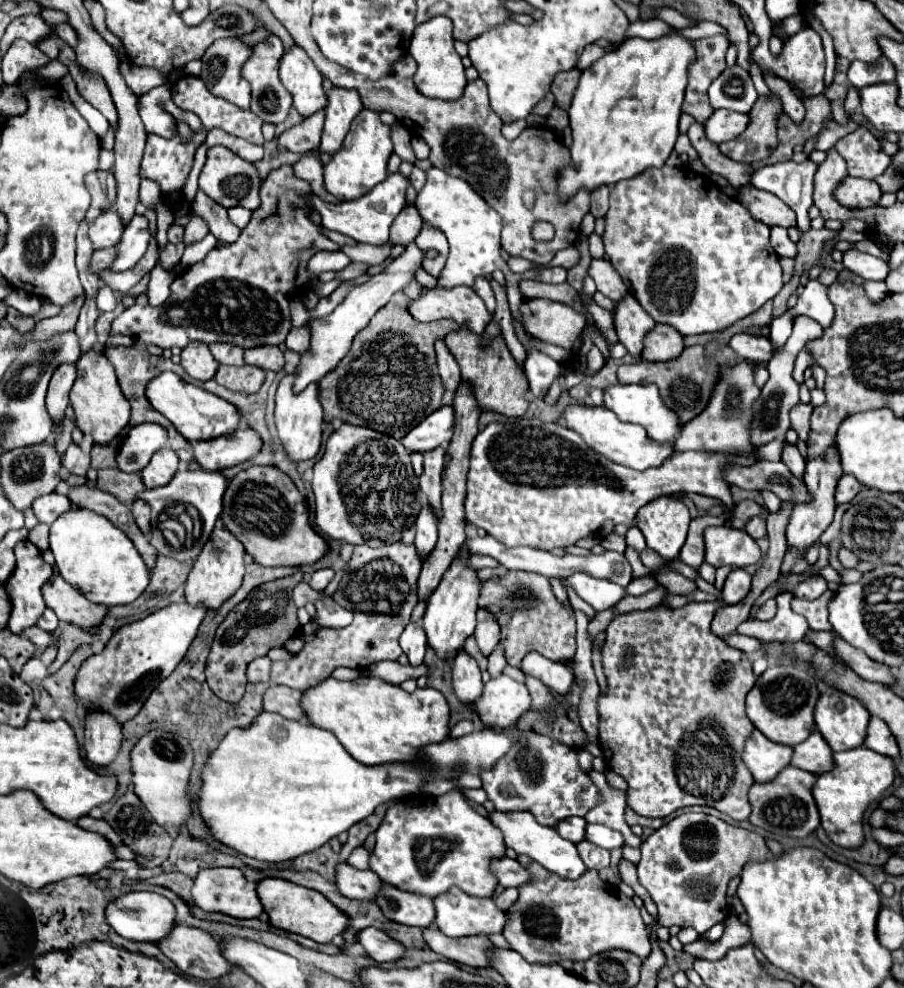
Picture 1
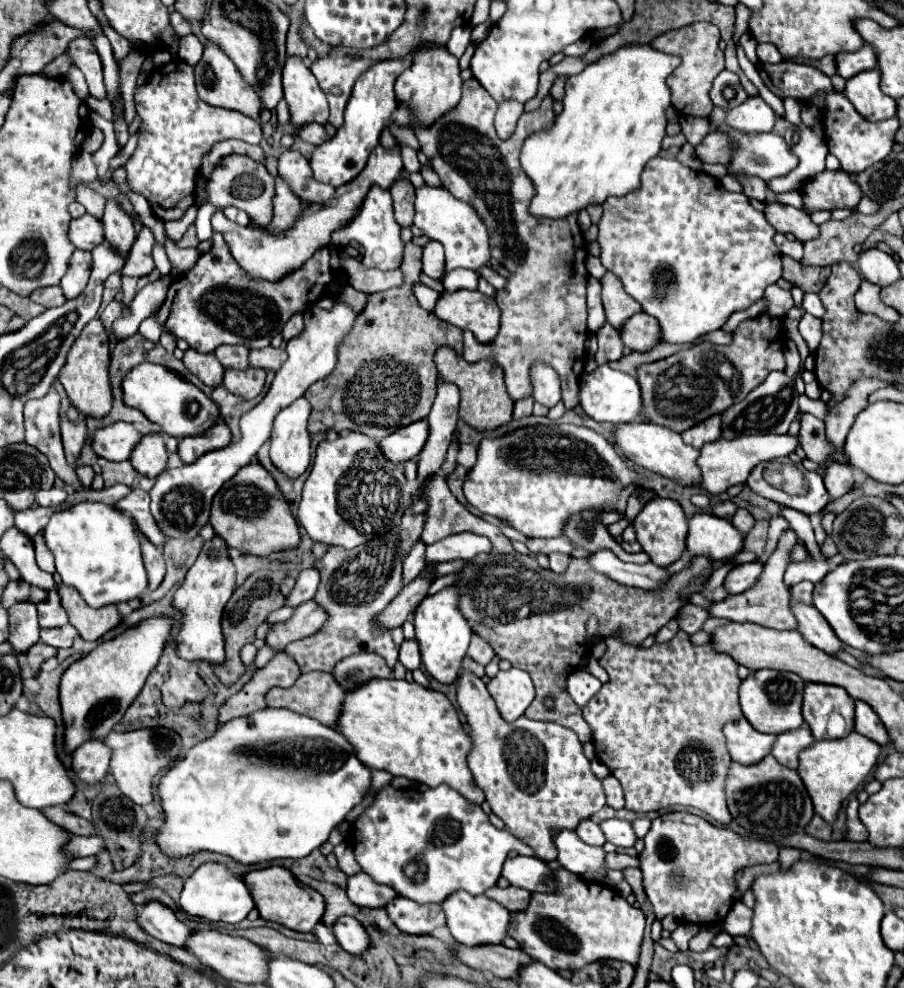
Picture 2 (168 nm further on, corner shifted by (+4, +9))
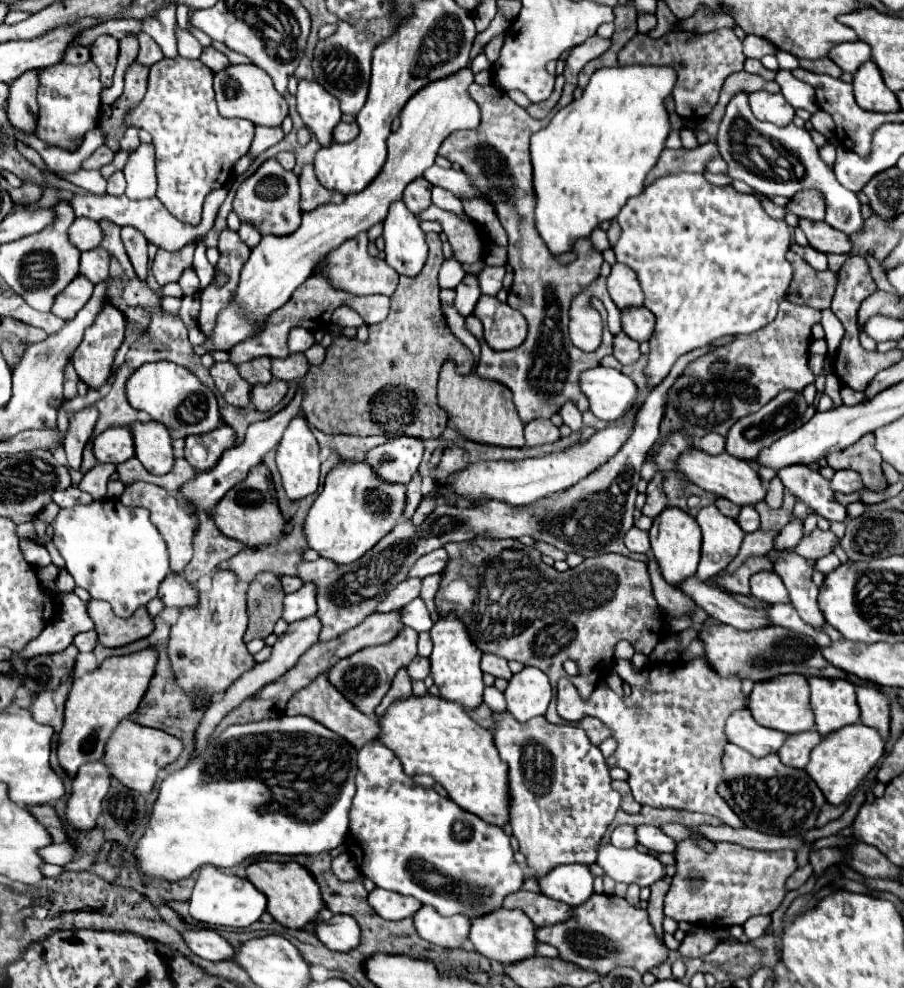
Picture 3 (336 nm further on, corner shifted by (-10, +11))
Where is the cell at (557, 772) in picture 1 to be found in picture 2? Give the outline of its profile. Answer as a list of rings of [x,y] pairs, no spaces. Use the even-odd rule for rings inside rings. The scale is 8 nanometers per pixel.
[[[474,672],[460,674],[460,680],[456,680],[456,698],[460,710],[470,724],[472,750],[468,754],[468,768],[474,776],[474,782],[484,790],[492,812],[502,818],[502,822],[510,828],[514,836],[530,844],[536,850],[538,858],[554,860],[556,848],[550,838],[552,830],[574,830],[580,820],[590,818],[606,804],[602,782],[590,770],[590,762],[582,754],[582,744],[578,736],[560,724],[536,722],[526,716],[520,716],[514,722],[502,720],[490,692],[486,690],[484,680],[478,678]]]

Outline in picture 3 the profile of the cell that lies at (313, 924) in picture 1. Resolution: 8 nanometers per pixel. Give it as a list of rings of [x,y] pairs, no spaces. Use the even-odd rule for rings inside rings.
[[[260,860],[246,868],[248,880],[268,898],[268,912],[270,916],[288,928],[304,928],[308,922],[316,920],[318,912],[324,908],[320,888],[312,874],[300,866],[298,862],[270,862]]]

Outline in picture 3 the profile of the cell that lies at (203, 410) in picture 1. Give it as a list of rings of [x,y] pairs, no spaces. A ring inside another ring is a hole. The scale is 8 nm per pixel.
[[[172,362],[142,364],[126,382],[126,398],[132,408],[144,410],[152,420],[164,424],[172,438],[186,438],[218,428],[220,412],[216,396],[190,370]]]

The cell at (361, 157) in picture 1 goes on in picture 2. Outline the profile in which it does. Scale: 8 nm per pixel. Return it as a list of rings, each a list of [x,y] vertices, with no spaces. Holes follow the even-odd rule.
[[[412,54],[398,58],[398,60],[382,60],[358,78],[352,90],[352,96],[346,104],[344,124],[338,128],[332,140],[316,146],[310,158],[310,166],[312,166],[316,180],[338,188],[362,172],[362,168],[366,166],[368,154],[380,142],[380,134],[384,126],[390,122],[392,112],[396,110],[396,94],[394,94],[396,76],[400,76],[400,72],[404,72],[410,64],[412,64]]]

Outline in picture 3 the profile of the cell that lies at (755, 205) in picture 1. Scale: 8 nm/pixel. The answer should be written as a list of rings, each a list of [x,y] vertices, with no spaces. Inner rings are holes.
[[[800,220],[800,228],[804,230],[808,242],[812,248],[824,254],[850,254],[852,242],[846,234],[834,230],[832,226],[826,226],[826,222],[812,222],[812,220]]]

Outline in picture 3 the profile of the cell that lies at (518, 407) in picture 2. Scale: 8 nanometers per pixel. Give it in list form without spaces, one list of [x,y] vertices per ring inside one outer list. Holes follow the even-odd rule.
[[[532,420],[530,424],[526,424],[524,428],[524,436],[526,436],[526,446],[542,446],[542,444],[550,444],[556,442],[560,438],[558,428],[550,422],[550,420]]]

